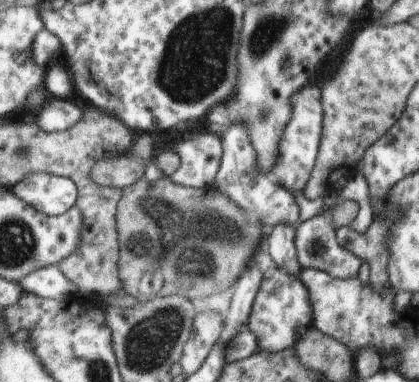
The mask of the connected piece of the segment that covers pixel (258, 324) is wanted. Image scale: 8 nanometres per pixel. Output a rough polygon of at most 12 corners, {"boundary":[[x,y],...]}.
{"boundary":[[268,266],[246,320],[261,351],[315,326],[309,290]]}

